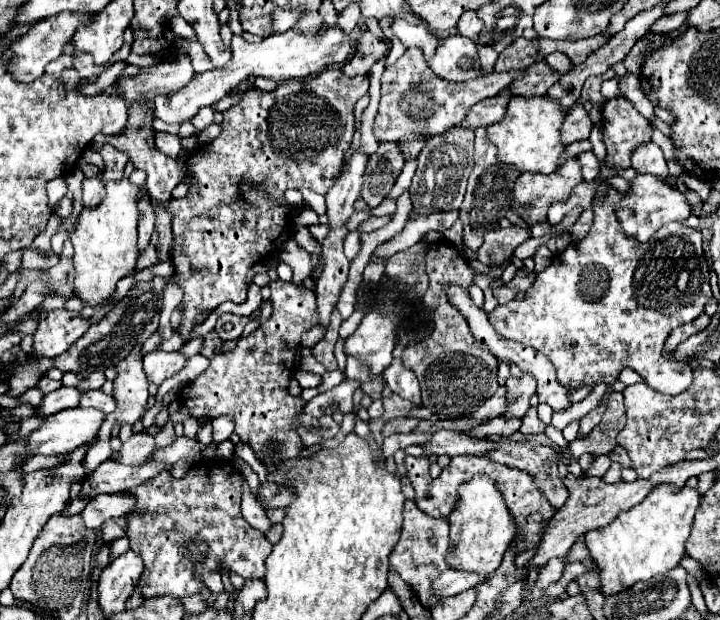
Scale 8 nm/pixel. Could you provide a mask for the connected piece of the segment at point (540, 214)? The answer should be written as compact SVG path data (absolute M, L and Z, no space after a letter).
M569 159L559 171L551 175L523 173L517 177L515 183L515 201L521 205L529 203L531 207L519 207L517 213L529 225L543 221L547 217L549 205L567 199L577 183L581 183L581 165L577 163L577 159Z

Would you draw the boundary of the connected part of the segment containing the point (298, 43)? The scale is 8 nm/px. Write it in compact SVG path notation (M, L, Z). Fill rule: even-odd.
M327 27L325 35L319 37L305 37L297 33L295 29L289 29L279 35L271 35L259 43L247 43L243 37L233 37L231 39L231 49L233 57L225 67L219 69L209 69L201 75L197 75L187 87L181 91L169 95L169 97L157 97L155 99L155 117L165 121L165 123L181 123L191 119L201 107L213 105L219 99L223 99L233 87L237 87L241 81L251 79L251 77L265 77L271 81L289 81L289 79L303 79L317 75L325 71L325 67L331 65L343 65L351 51L353 51L353 41L347 37L339 27Z

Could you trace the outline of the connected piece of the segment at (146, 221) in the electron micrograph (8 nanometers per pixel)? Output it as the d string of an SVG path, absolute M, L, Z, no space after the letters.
M141 187L141 191L145 191L145 199L141 199L139 207L139 249L149 245L149 237L155 231L155 211L151 207L151 199L145 187Z

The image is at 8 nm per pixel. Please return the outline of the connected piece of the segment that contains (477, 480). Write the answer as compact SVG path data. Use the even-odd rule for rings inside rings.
M473 477L459 487L457 509L451 515L453 551L449 551L449 567L469 573L491 573L501 565L503 553L515 535L515 523L509 509L489 477Z

